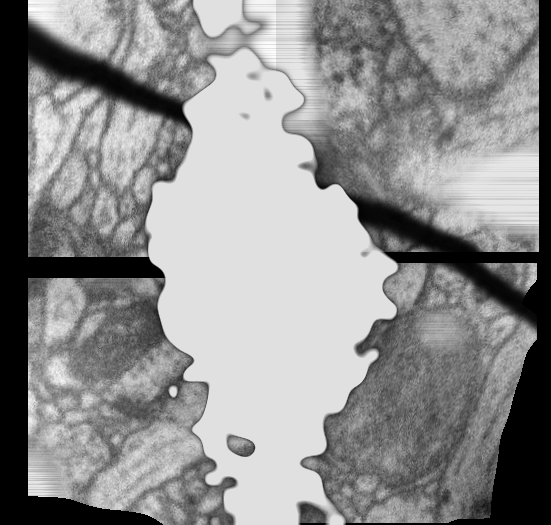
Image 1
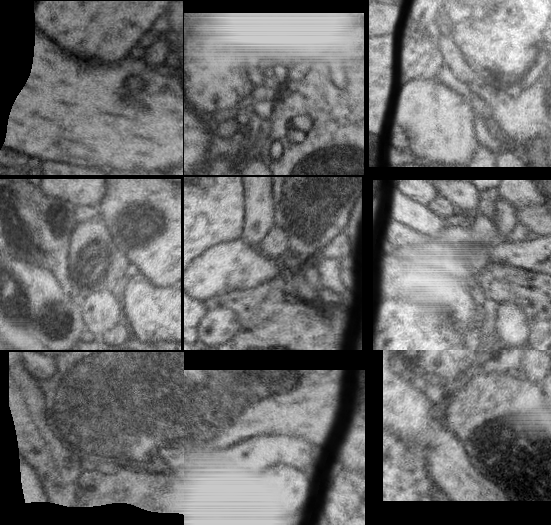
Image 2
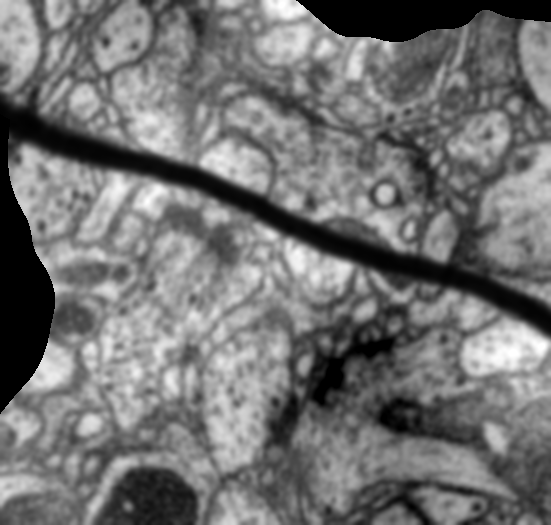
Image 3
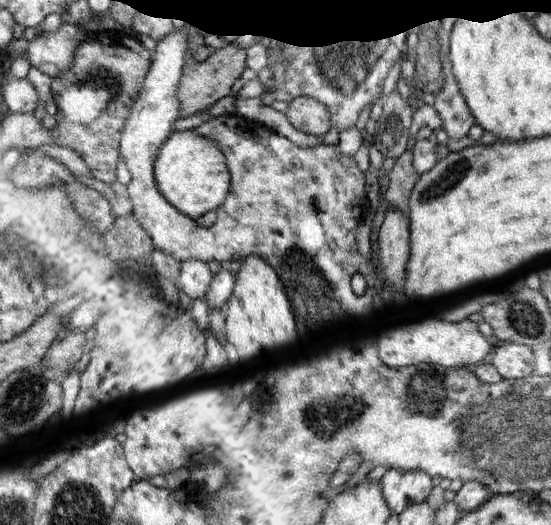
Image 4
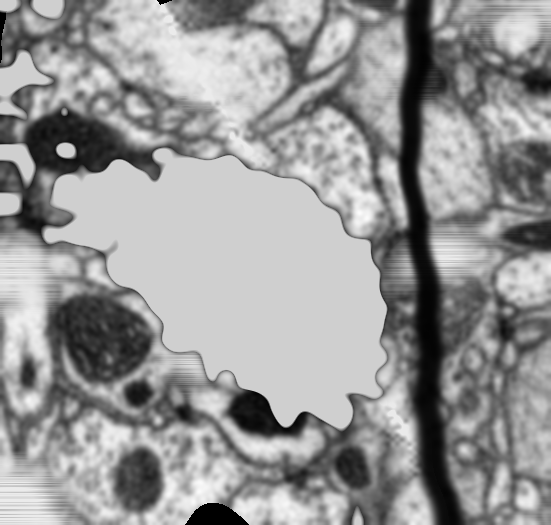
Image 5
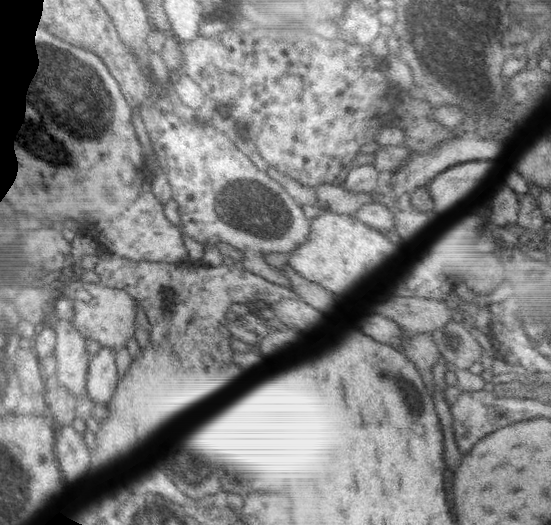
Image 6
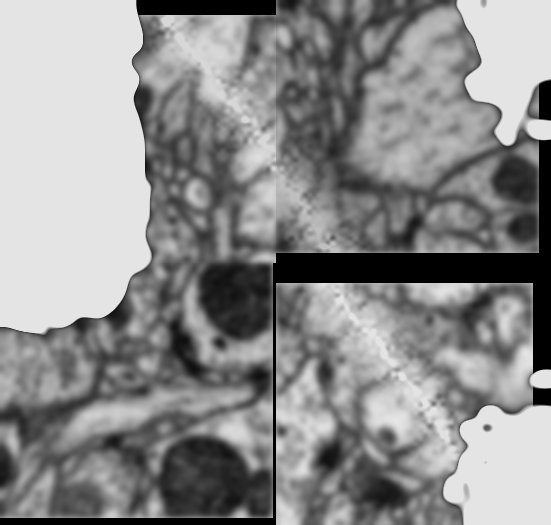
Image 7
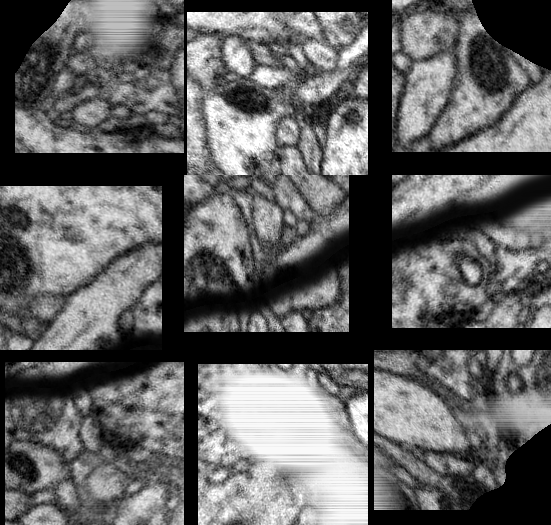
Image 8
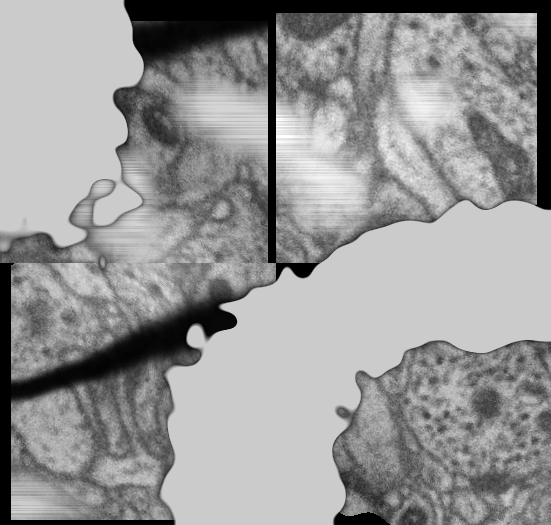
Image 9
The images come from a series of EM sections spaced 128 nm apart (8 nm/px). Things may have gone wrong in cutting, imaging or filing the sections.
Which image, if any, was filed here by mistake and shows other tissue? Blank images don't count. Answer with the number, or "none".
5

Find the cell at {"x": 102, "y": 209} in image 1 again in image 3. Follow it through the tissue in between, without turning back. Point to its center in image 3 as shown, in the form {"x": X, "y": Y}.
{"x": 323, "y": 200}

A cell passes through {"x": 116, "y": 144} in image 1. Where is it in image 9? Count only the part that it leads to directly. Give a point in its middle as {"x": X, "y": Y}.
{"x": 54, "y": 431}

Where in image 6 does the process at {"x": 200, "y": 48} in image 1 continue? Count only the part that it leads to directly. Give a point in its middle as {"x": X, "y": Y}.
{"x": 485, "y": 274}

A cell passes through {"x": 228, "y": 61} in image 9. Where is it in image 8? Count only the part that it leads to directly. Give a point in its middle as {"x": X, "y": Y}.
{"x": 236, "y": 54}

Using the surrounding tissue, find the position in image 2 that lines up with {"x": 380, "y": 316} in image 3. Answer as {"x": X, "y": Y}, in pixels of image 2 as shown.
{"x": 312, "y": 273}

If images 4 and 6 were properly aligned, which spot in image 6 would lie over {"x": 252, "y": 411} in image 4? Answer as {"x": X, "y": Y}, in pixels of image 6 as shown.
{"x": 188, "y": 246}

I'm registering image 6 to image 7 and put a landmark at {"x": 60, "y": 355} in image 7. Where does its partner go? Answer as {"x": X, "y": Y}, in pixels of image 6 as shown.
{"x": 192, "y": 1}

